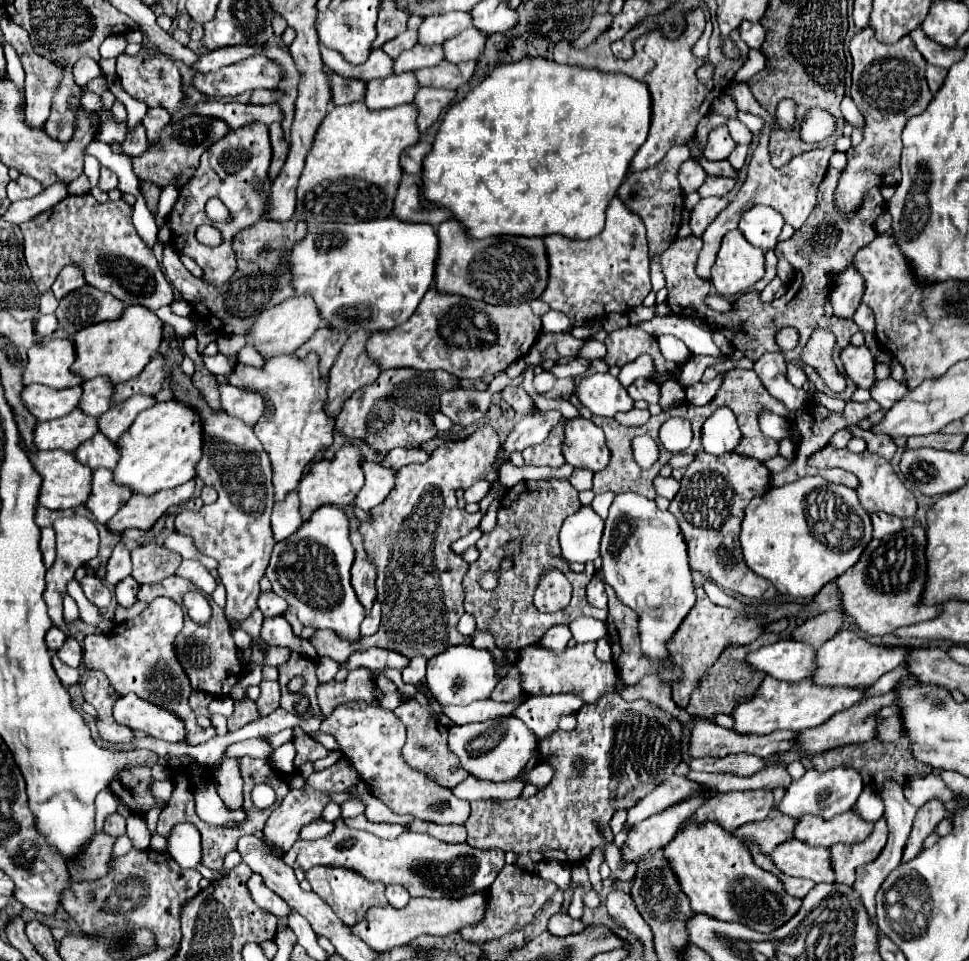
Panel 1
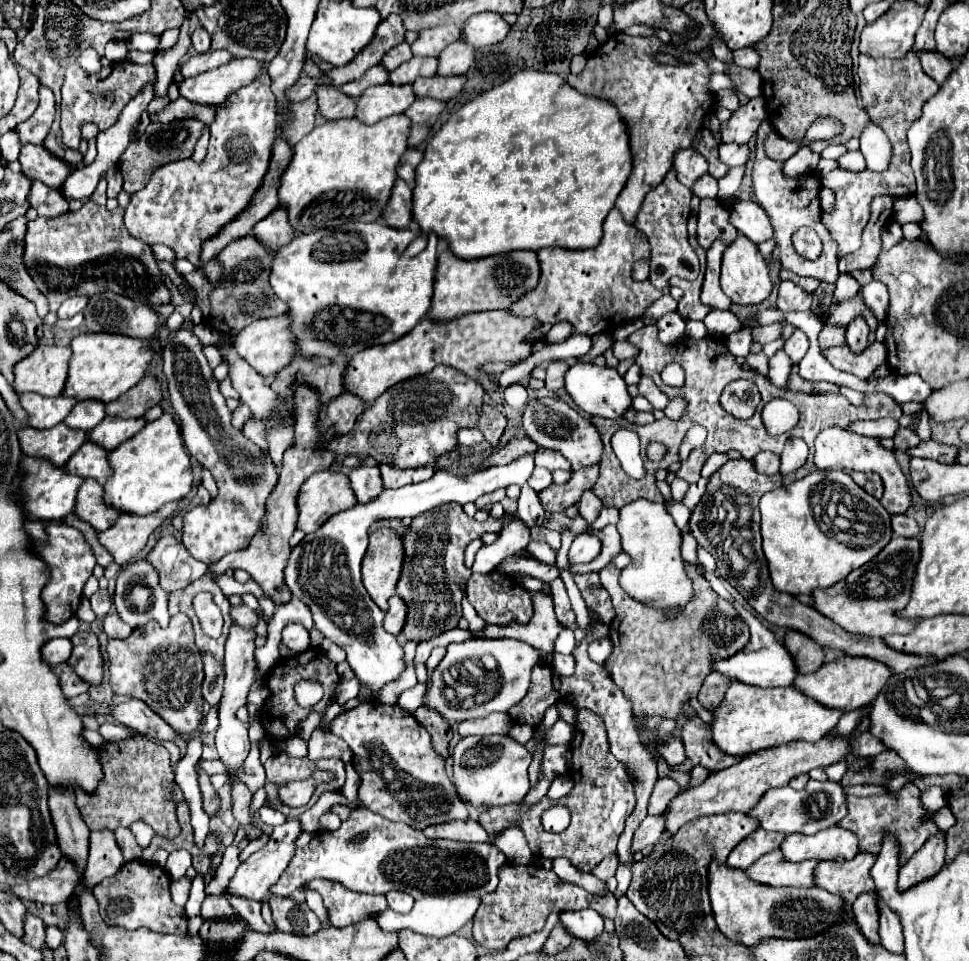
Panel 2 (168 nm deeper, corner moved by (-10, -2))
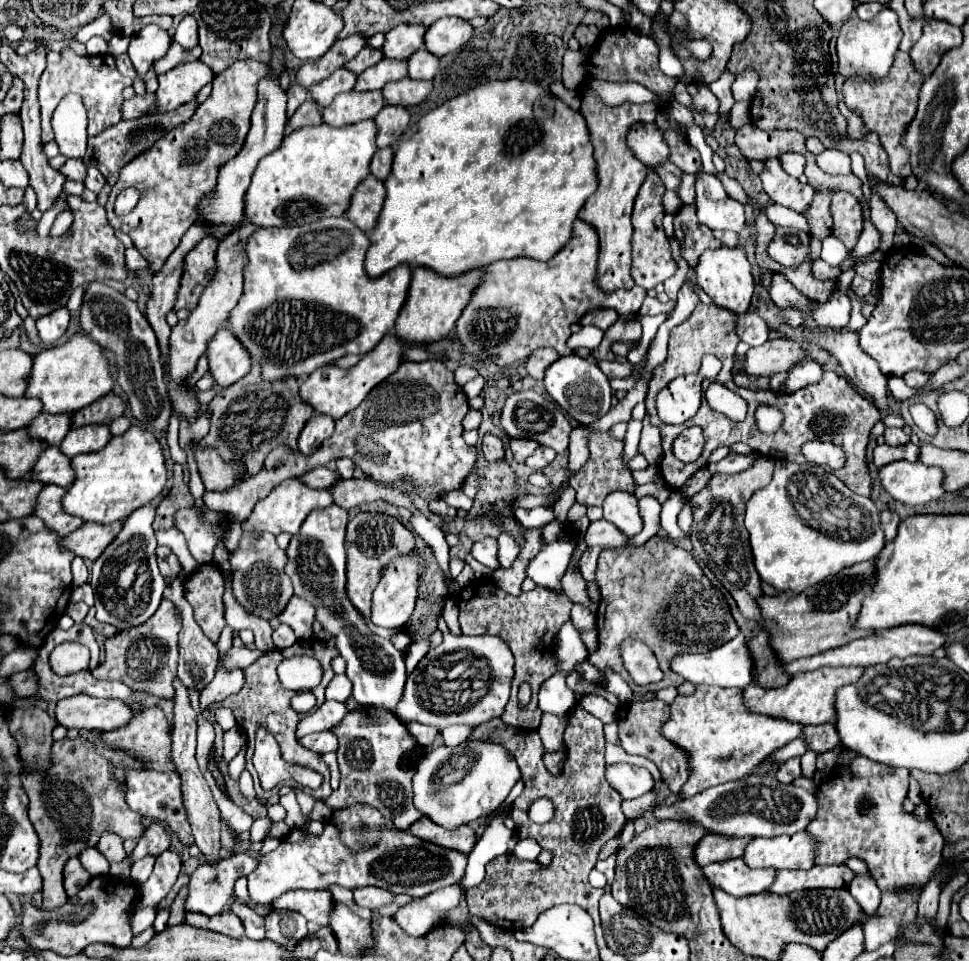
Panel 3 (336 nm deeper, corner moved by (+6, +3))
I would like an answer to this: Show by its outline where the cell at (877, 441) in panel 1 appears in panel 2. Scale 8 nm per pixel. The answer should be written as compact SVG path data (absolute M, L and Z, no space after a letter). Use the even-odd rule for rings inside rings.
M900 428L896 434L894 434L894 450L896 452L906 452L908 448L912 448L912 446L916 446L918 442L920 442L920 438L918 438L918 434L914 432L914 430L910 430L910 428Z

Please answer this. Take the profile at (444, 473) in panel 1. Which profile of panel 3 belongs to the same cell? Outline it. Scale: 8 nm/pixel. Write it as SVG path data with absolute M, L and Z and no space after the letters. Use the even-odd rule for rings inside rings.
M512 439L510 441L510 449L518 463L524 463L538 447L540 447L540 443L532 441L532 439Z

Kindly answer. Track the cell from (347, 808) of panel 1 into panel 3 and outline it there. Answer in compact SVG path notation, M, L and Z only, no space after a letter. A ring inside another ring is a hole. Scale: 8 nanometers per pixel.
M294 789L294 793L296 793L296 799L298 799L298 805L300 805L302 813L304 813L304 815L308 815L308 813L312 811L312 807L314 807L316 799L314 799L312 795L306 795L306 793L302 793L300 789Z

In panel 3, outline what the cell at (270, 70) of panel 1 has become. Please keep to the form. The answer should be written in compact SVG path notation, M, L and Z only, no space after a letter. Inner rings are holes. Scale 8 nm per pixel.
M192 61L188 65L176 65L176 69L170 69L164 75L158 75L158 89L154 91L156 105L146 115L152 113L166 113L172 111L184 103L188 103L206 83L212 79L210 67L206 67L202 61Z

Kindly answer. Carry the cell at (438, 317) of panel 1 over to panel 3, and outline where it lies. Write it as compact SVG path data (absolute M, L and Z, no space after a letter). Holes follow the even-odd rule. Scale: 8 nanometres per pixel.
M386 335L380 341L380 345L376 345L376 349L366 353L360 359L360 363L356 363L354 367L340 369L340 367L332 365L332 367L322 367L322 369L314 371L308 379L304 379L300 383L302 401L314 409L314 415L328 415L334 421L338 421L348 411L356 409L366 399L366 395L370 393L370 389L374 385L384 381L388 375L392 375L400 367L400 363L402 363L400 361L402 359L402 347L404 345L394 335Z

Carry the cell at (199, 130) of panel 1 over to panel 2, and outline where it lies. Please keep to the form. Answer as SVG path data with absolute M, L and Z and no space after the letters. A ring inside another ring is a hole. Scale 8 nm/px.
M174 120L174 122L166 122L166 124L150 122L146 132L138 140L130 142L126 152L120 156L118 168L124 176L124 190L128 194L134 194L150 182L150 176L154 174L154 170L158 166L164 166L174 160L186 160L188 156L192 156L194 146L196 146L198 138L202 136L204 128L206 128L204 122L200 122L200 120Z

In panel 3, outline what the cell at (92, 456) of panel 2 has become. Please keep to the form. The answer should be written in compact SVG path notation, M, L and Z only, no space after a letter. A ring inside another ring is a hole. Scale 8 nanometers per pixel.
M48 447L40 457L36 459L32 471L28 477L32 481L40 481L46 485L60 485L60 487L70 487L74 481L74 469L70 467L70 459L60 453L60 447Z

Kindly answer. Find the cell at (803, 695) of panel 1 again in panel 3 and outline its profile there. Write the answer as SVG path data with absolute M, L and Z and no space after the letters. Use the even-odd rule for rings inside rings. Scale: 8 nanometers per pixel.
M700 685L692 695L678 695L672 701L670 719L660 727L660 733L688 753L690 777L680 789L680 797L688 799L712 785L748 777L776 749L800 737L802 725L748 713L740 689Z

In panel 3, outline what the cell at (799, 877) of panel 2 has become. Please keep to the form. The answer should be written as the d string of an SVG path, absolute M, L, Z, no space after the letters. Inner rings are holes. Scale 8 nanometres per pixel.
M742 857L722 863L704 865L702 873L708 885L714 889L722 889L732 897L748 897L762 893L772 881L776 871L774 869L750 869L742 861Z

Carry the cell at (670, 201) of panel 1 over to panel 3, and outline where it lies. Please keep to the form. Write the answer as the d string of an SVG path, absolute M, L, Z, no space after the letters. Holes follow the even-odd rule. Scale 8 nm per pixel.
M650 171L644 185L640 187L640 193L636 197L634 203L634 213L632 213L632 225L634 225L634 239L632 239L632 279L636 285L644 287L646 291L652 291L658 283L666 281L670 275L674 275L676 271L676 263L670 255L670 243L664 235L664 227L662 227L662 217L664 217L664 209L662 209L662 195L664 195L664 183L662 179Z

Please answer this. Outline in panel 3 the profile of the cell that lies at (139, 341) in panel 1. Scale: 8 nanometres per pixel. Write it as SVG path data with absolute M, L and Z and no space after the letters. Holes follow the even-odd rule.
M74 335L66 343L48 347L34 355L32 373L28 373L26 397L36 397L42 401L42 411L46 413L74 413L112 391L112 377L108 361L102 355L102 347L88 335Z

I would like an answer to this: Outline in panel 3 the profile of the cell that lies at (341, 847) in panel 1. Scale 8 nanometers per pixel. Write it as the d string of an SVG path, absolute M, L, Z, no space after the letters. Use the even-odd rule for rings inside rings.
M326 823L320 837L308 835L302 829L292 829L288 835L284 835L280 845L272 853L266 853L258 867L248 875L248 895L252 903L266 905L292 889L328 889L332 883L340 883L348 889L374 885L392 893L426 897L434 889L458 883L464 877L464 869L464 853L420 841L410 831L398 833L384 829L382 841L374 849L352 855L340 841L338 829L332 823Z

